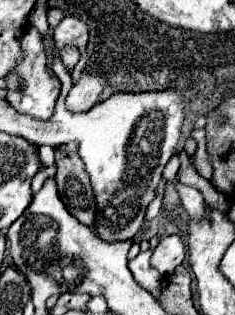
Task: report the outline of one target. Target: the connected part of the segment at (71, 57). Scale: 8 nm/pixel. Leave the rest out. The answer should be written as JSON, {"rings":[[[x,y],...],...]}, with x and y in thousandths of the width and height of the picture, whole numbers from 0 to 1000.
{"rings":[[[264,149],[255,156],[255,168],[264,168],[264,200],[272,206],[323,206],[332,200],[332,187],[340,187],[340,168],[332,168],[332,156],[323,149]]]}

